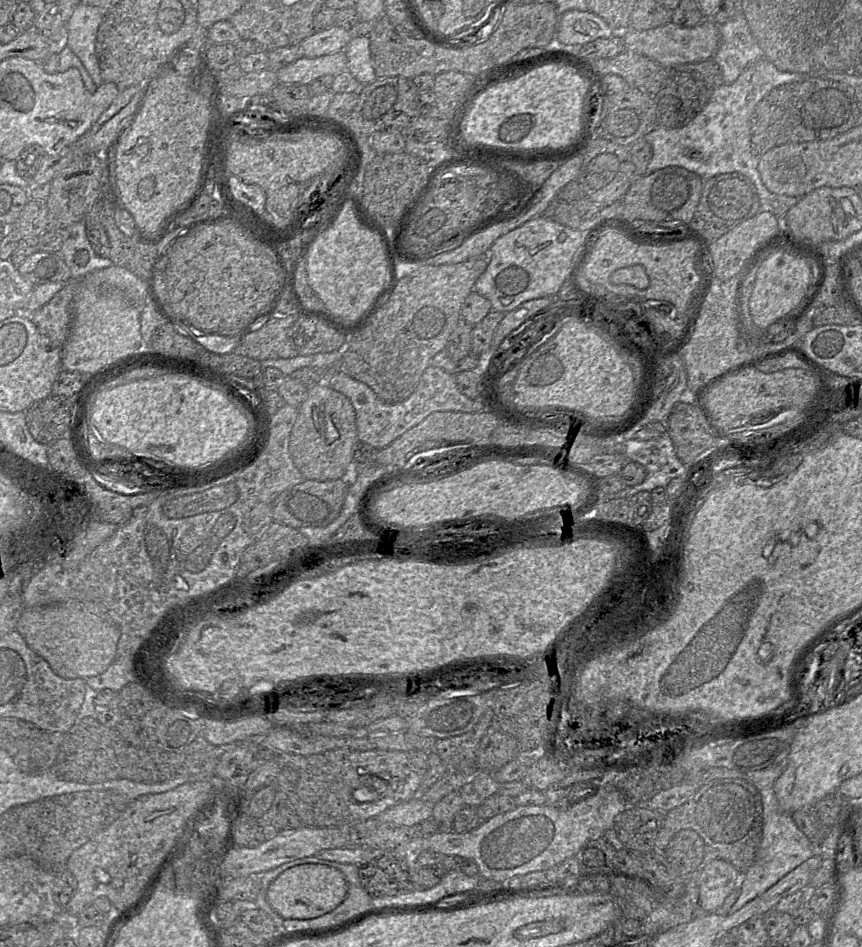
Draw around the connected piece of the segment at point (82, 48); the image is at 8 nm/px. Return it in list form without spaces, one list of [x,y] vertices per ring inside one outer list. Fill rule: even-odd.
[[[81,3],[65,25],[68,30],[67,46],[81,60],[97,86],[104,81],[95,52],[96,36],[107,12],[99,7]]]

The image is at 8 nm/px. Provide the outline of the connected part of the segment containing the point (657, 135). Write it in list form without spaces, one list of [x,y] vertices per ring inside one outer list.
[[[766,58],[749,65],[732,83],[723,83],[712,89],[705,107],[687,124],[677,128],[658,126],[644,136],[652,147],[652,158],[646,173],[668,166],[685,168],[703,180],[725,173],[741,173],[754,184],[760,201],[760,211],[767,211],[778,218],[784,217],[799,198],[771,193],[761,180],[758,171],[759,156],[752,151],[751,116],[756,105],[772,89],[802,80],[810,75],[779,70]]]

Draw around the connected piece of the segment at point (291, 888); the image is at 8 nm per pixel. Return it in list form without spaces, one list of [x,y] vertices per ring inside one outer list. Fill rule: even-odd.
[[[305,863],[281,873],[269,886],[267,901],[281,918],[311,919],[338,907],[347,896],[347,882],[343,873],[320,863]]]

